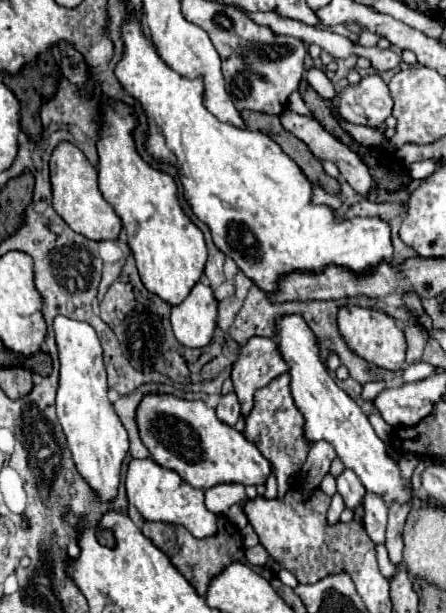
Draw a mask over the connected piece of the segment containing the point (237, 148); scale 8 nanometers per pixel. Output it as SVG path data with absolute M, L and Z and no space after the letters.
M131 16L127 22L121 24L121 38L123 38L123 56L121 56L121 60L117 62L117 66L115 66L115 76L117 76L119 84L123 86L123 90L125 90L131 98L135 98L135 100L141 104L143 112L145 112L145 118L147 118L145 150L147 150L157 162L167 164L167 166L173 166L173 168L177 170L179 180L181 180L181 184L183 184L183 196L185 196L185 200L189 202L193 214L195 214L201 222L205 222L205 224L209 226L215 246L217 246L225 256L233 258L233 262L237 264L237 268L239 268L259 290L263 290L265 294L273 294L273 292L277 290L277 284L279 284L277 280L283 278L283 276L287 276L287 274L291 274L291 272L295 272L295 270L319 274L319 272L323 272L323 270L329 268L329 266L341 266L341 268L345 268L345 270L353 272L355 276L363 276L363 274L369 274L369 272L371 272L375 266L379 266L381 262L387 262L387 264L393 262L391 230L389 230L389 224L387 224L387 222L383 222L383 220L379 220L379 218L345 218L345 220L337 220L335 214L333 214L333 210L331 210L329 206L313 204L313 202L311 202L313 184L307 180L307 176L303 174L303 170L281 150L281 146L279 146L277 142L273 142L267 134L259 132L259 130L237 128L237 126L233 126L233 124L227 124L227 122L217 120L217 118L205 108L205 104L203 104L203 92L205 92L205 90L203 90L203 78L199 76L199 78L195 78L195 80L189 80L189 78L179 76L177 72L173 72L173 70L157 56L157 50L155 50L153 42L145 36L143 26L141 26L141 22L137 20L137 16Z

